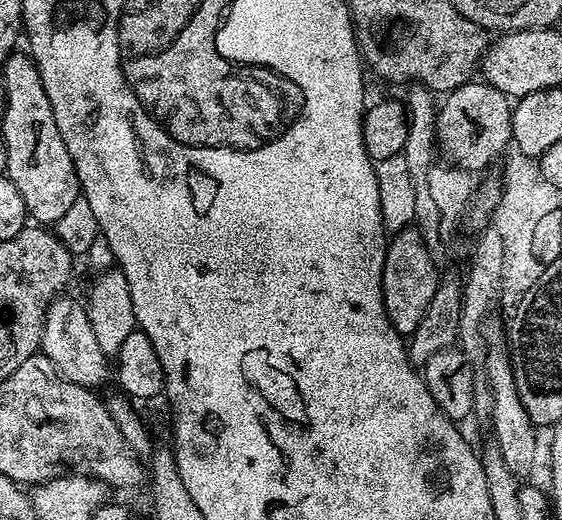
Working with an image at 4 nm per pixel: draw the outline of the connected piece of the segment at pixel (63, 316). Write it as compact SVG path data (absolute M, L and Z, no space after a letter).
M66 296L55 297L48 307L42 328L40 353L58 368L58 374L64 379L83 385L86 389L97 390L98 385L106 381L108 355L100 351L100 343L96 343L96 331L92 331L85 304L74 297Z

